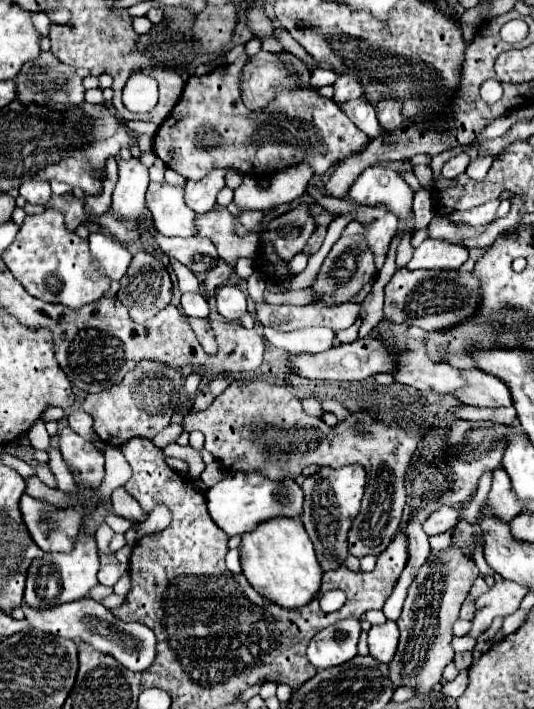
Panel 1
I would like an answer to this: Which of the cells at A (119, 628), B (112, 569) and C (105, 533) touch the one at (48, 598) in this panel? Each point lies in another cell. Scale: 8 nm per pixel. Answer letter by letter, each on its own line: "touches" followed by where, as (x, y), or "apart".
A: touches (55, 605)
B: touches (96, 575)
C: touches (96, 543)

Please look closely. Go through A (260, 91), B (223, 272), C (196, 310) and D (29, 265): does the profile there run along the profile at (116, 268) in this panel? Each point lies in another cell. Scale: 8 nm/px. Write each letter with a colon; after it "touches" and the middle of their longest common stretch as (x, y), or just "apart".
A: apart
B: apart
C: apart
D: touches (96, 262)

